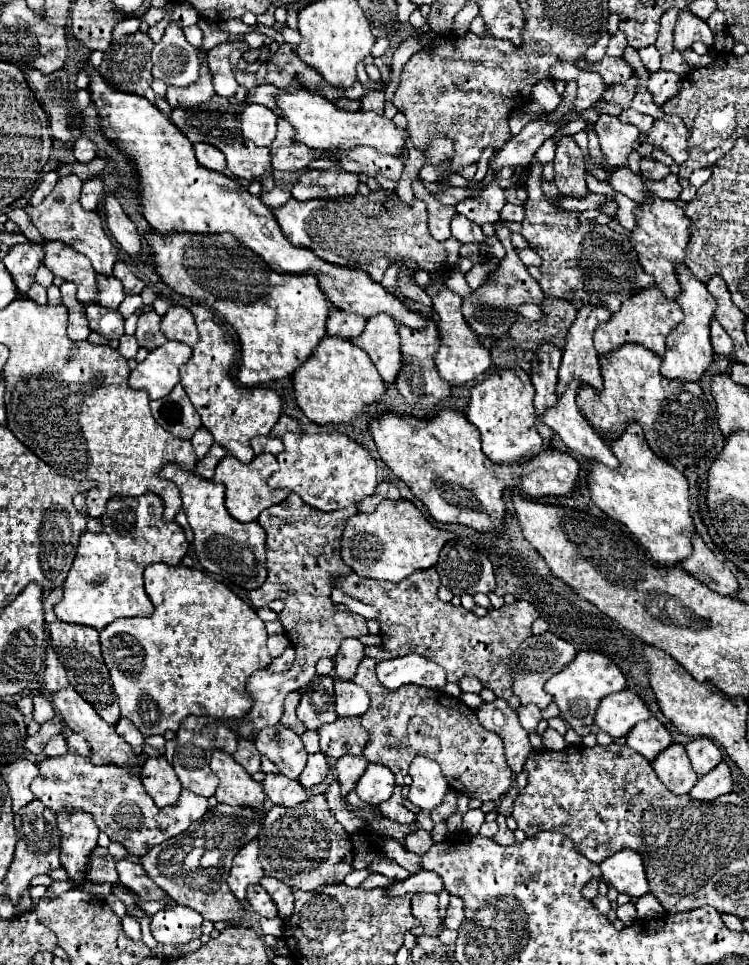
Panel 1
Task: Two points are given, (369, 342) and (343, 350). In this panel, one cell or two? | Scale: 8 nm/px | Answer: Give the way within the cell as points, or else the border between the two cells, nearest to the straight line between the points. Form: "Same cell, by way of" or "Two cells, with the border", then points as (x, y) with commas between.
Two cells, with the border (351, 340), (357, 347), (360, 347), (369, 355), (373, 360), (376, 370), (388, 384)

